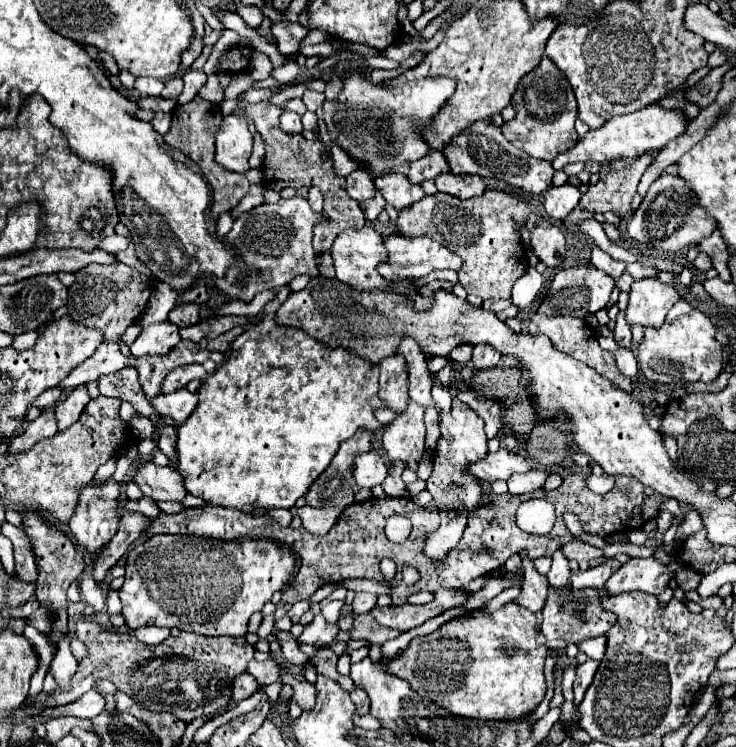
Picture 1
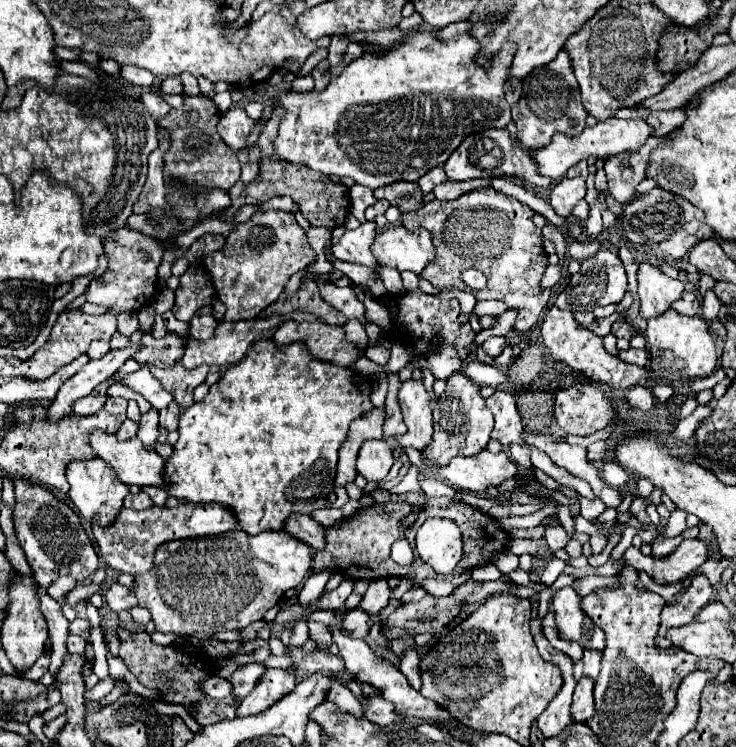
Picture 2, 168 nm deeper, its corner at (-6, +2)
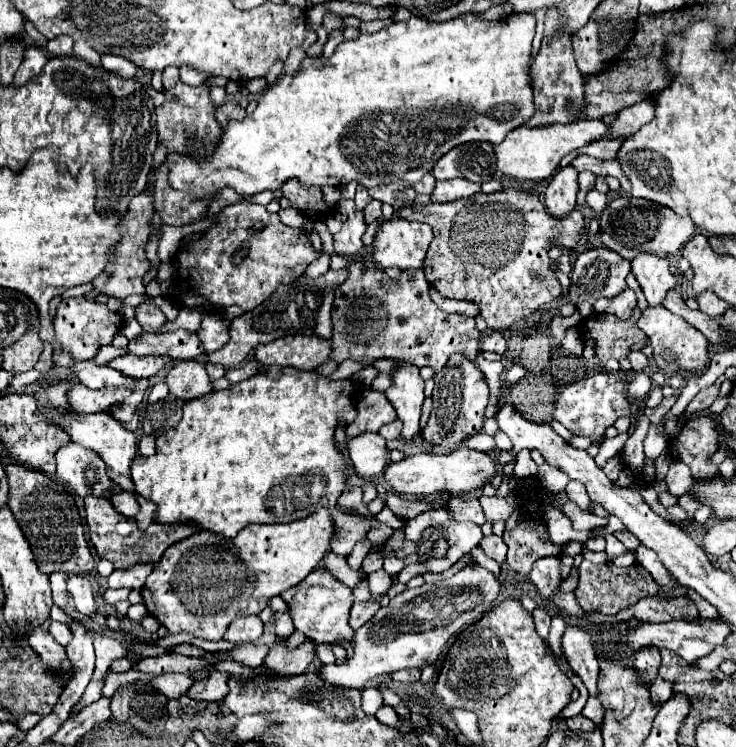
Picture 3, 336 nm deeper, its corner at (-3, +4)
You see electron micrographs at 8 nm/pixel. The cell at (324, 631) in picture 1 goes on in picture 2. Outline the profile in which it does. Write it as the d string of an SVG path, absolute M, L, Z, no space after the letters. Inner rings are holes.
M355 608L351 614L345 616L341 632L345 636L355 636L355 638L363 638L369 632L369 624L367 624L369 616L367 612L363 612L361 608Z

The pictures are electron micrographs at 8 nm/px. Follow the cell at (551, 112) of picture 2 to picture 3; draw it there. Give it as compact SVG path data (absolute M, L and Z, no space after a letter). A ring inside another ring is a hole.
M556 8L548 10L546 14L546 30L540 52L532 60L532 88L534 88L534 104L536 114L528 122L528 126L544 126L544 124L568 124L576 122L576 110L580 110L580 102L584 100L584 78L574 62L572 54L572 34L562 30L562 18Z

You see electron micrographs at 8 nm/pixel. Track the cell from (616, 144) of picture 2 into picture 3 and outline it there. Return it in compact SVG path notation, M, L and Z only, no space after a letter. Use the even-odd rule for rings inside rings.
M580 120L572 124L552 124L552 126L538 126L528 128L520 126L512 130L502 144L494 146L496 154L496 166L502 174L518 178L518 180L546 180L552 178L554 170L560 166L560 158L570 154L572 150L578 150L586 146L588 142L594 142L596 138L602 138L608 132L608 126L602 120Z

